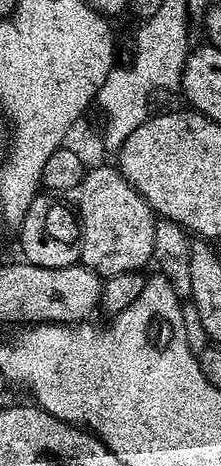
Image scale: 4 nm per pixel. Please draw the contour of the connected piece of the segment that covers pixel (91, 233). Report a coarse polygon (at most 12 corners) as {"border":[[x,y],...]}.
{"border":[[118,166],[77,188],[79,257],[100,277],[152,262],[157,216]]}

